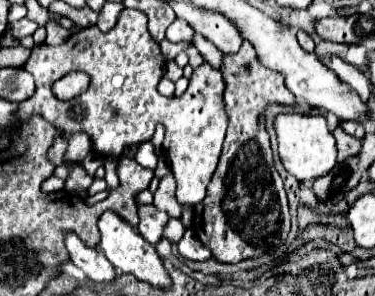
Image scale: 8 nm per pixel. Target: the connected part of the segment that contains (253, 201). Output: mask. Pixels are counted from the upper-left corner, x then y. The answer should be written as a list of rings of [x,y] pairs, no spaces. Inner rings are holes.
[[[243,41],[239,53],[225,55],[223,67],[221,67],[223,79],[227,83],[225,89],[225,107],[229,115],[229,127],[227,137],[223,145],[223,153],[217,165],[217,201],[203,201],[201,203],[201,227],[205,235],[205,245],[211,249],[213,257],[221,263],[239,263],[245,259],[261,257],[263,253],[283,245],[291,231],[291,213],[289,213],[289,201],[287,191],[283,187],[283,179],[273,163],[273,151],[269,143],[269,133],[265,129],[263,113],[267,105],[283,103],[283,105],[295,105],[295,95],[285,87],[283,75],[267,69],[259,63],[257,51],[249,41]]]

